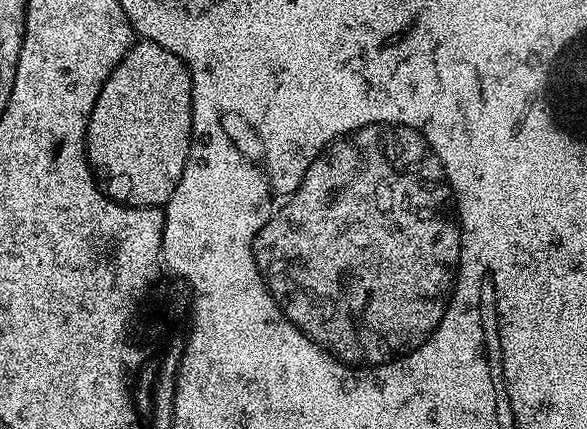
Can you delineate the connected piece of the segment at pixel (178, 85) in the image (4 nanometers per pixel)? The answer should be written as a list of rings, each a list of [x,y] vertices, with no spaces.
[[[137,39],[132,49],[112,69],[102,86],[88,119],[86,155],[88,167],[105,196],[127,208],[160,208],[178,190],[182,170],[190,158],[192,145],[192,76],[188,67],[158,42]]]

